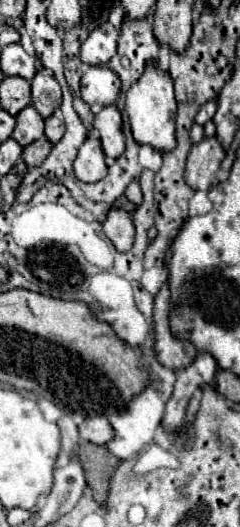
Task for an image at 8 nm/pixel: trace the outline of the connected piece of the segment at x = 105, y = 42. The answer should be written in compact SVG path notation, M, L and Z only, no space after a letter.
M103 23L89 33L81 45L81 61L89 65L105 65L117 53L119 31L111 23Z

